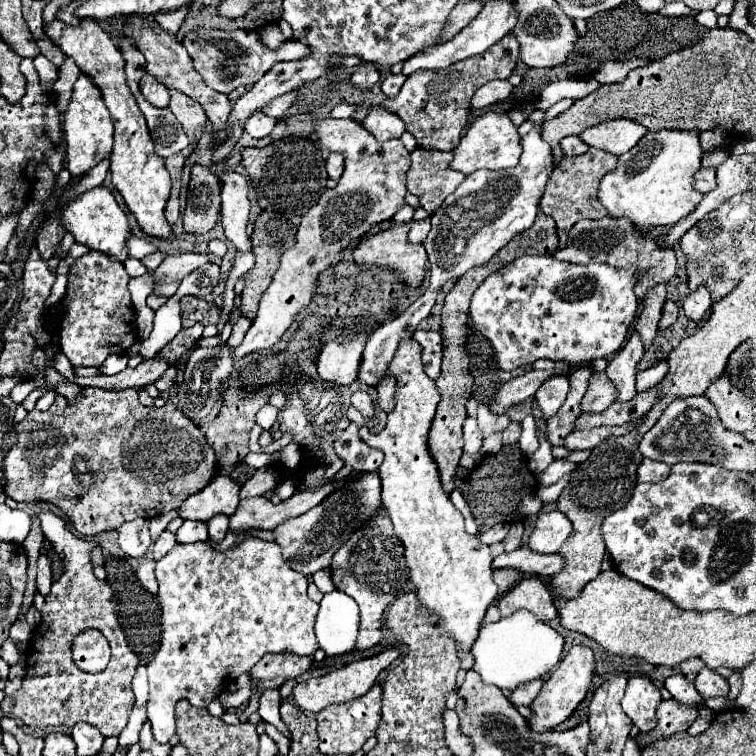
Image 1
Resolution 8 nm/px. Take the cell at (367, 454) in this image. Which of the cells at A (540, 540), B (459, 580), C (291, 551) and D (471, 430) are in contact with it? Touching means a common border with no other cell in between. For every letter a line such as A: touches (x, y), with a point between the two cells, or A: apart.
A: apart
B: touches (369, 444)
C: touches (366, 471)
D: apart

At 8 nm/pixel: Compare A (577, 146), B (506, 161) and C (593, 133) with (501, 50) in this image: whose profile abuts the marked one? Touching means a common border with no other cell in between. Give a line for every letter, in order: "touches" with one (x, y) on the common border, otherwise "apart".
A: apart
B: touches (460, 136)
C: apart

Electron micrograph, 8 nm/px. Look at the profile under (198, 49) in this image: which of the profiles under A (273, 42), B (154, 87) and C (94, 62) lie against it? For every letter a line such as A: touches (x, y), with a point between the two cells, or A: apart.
A: touches (266, 46)
B: apart
C: apart

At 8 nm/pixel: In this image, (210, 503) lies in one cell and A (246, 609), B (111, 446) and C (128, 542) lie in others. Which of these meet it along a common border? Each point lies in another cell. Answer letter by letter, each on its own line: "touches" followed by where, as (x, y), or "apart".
A: apart
B: touches (197, 491)
C: apart

